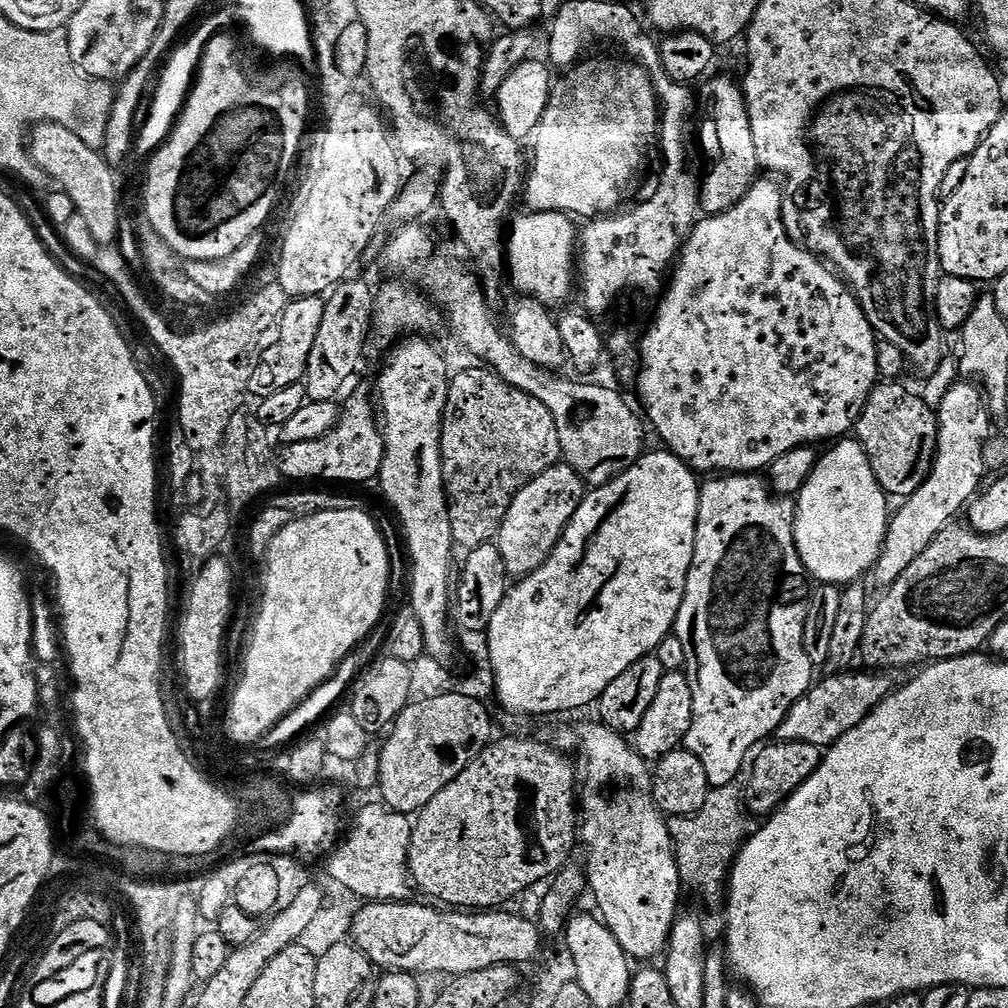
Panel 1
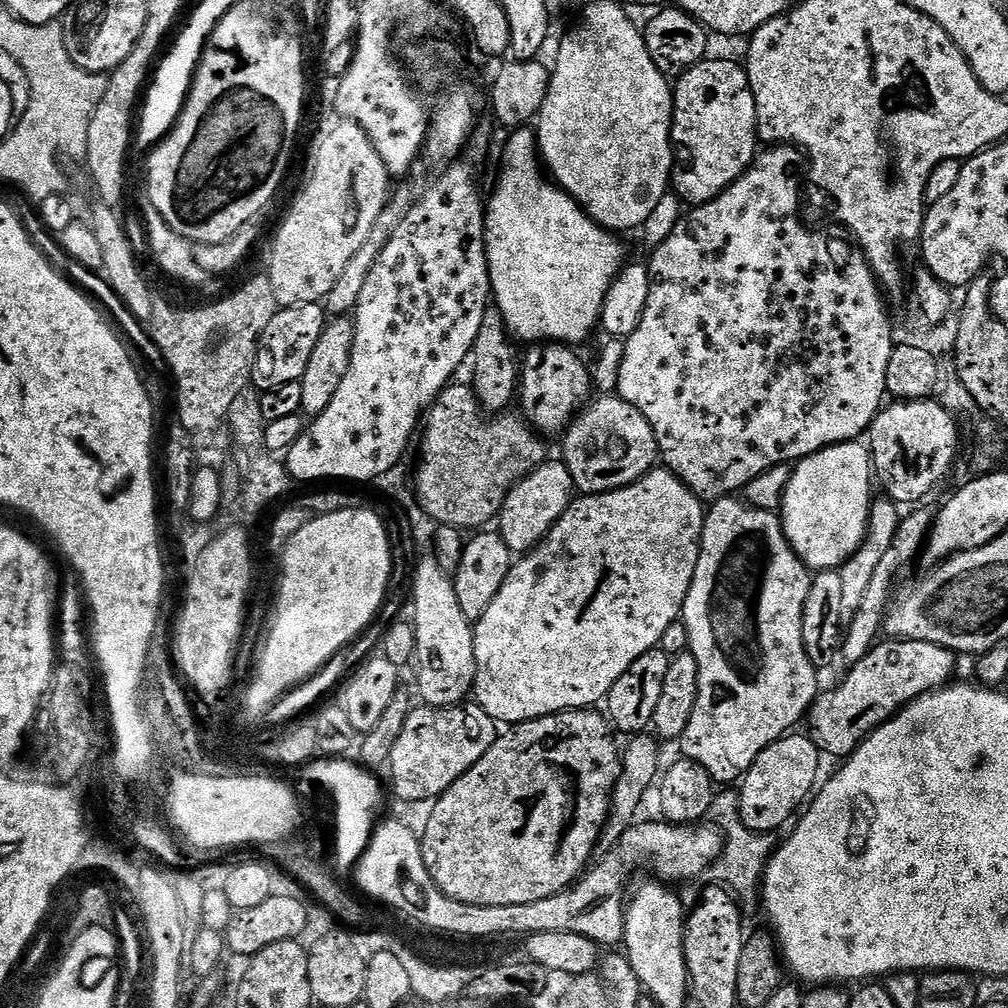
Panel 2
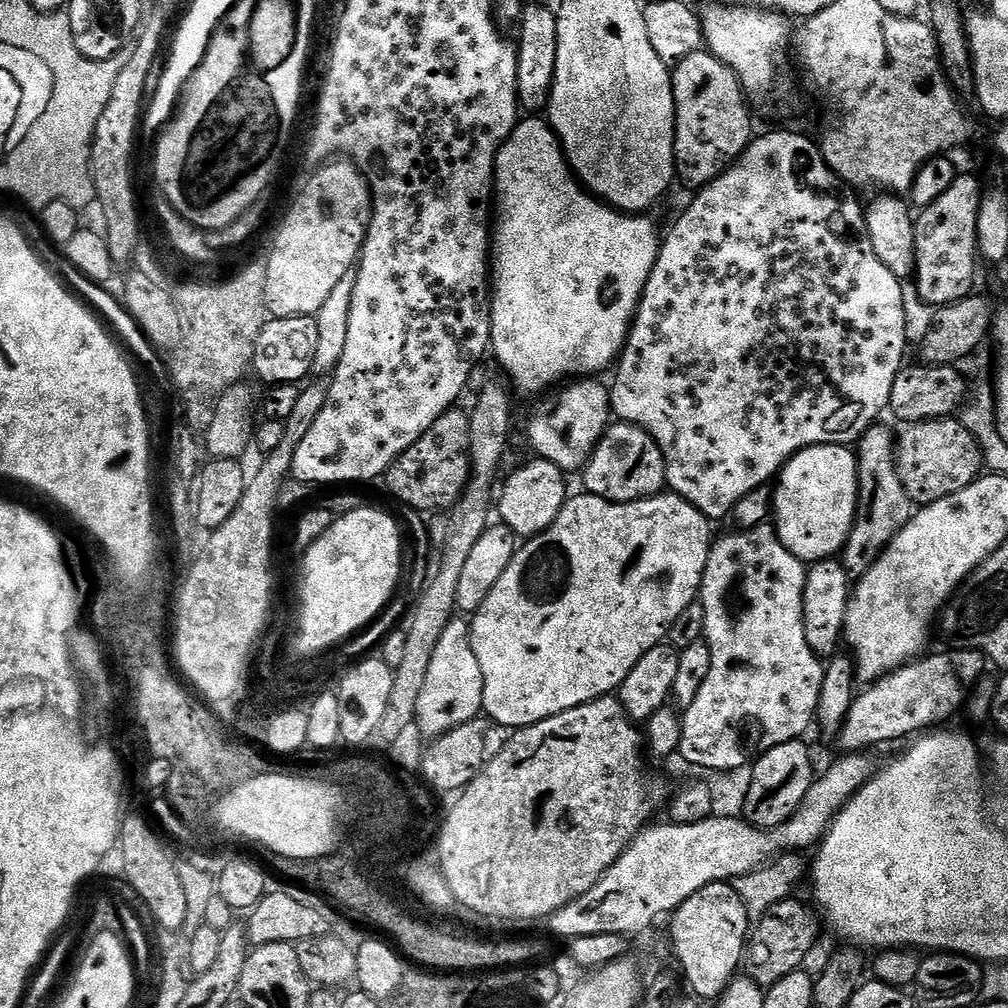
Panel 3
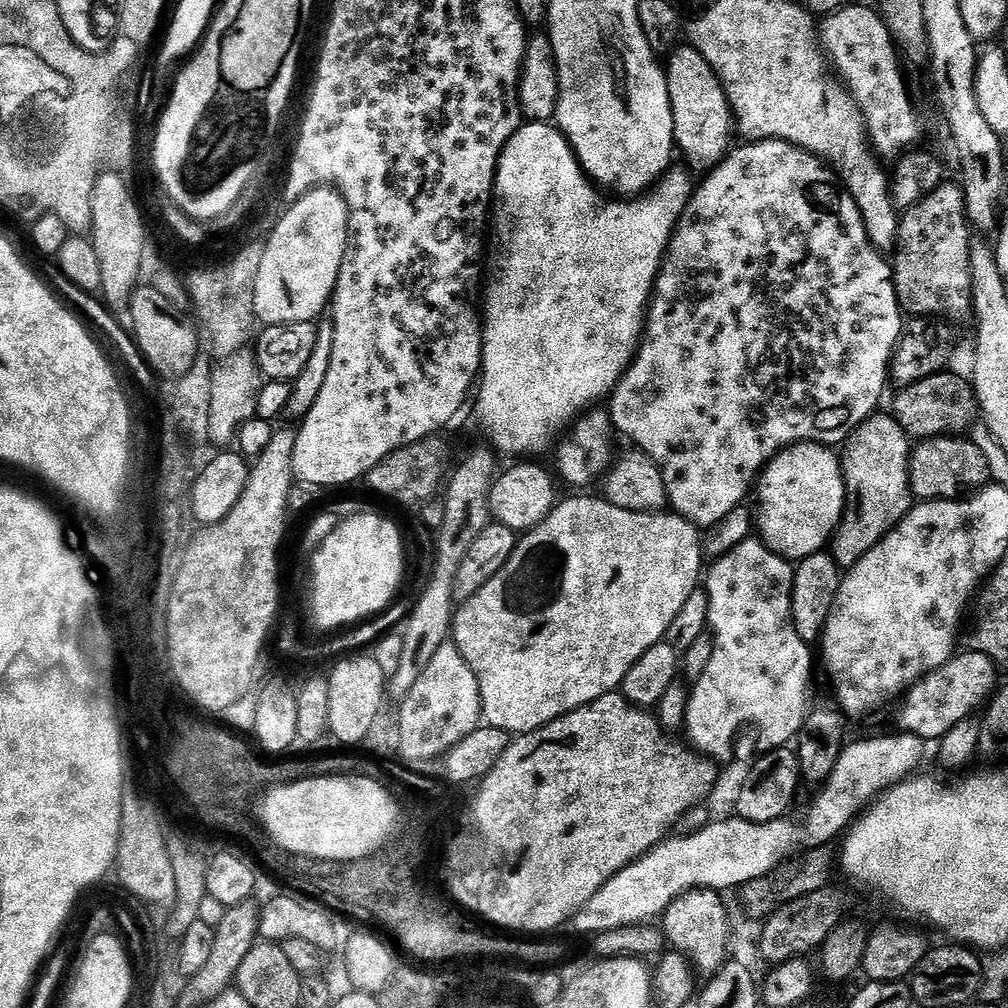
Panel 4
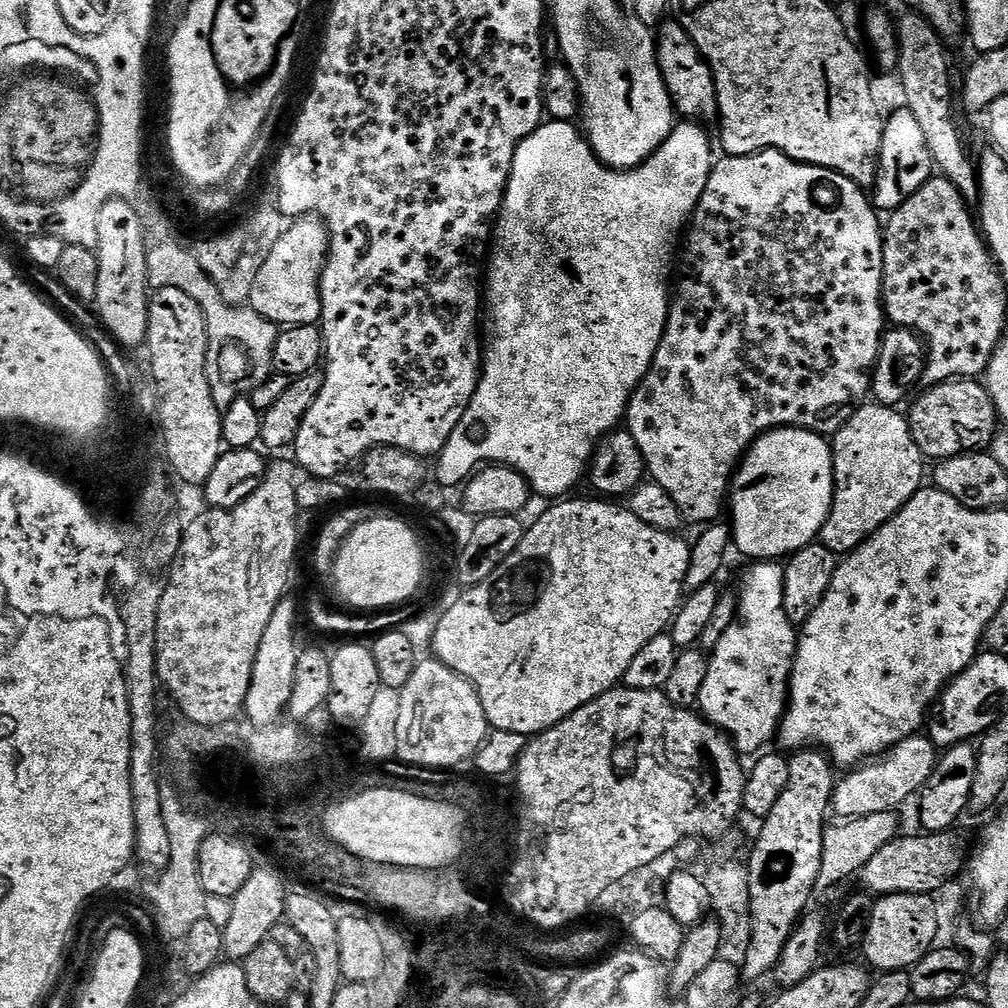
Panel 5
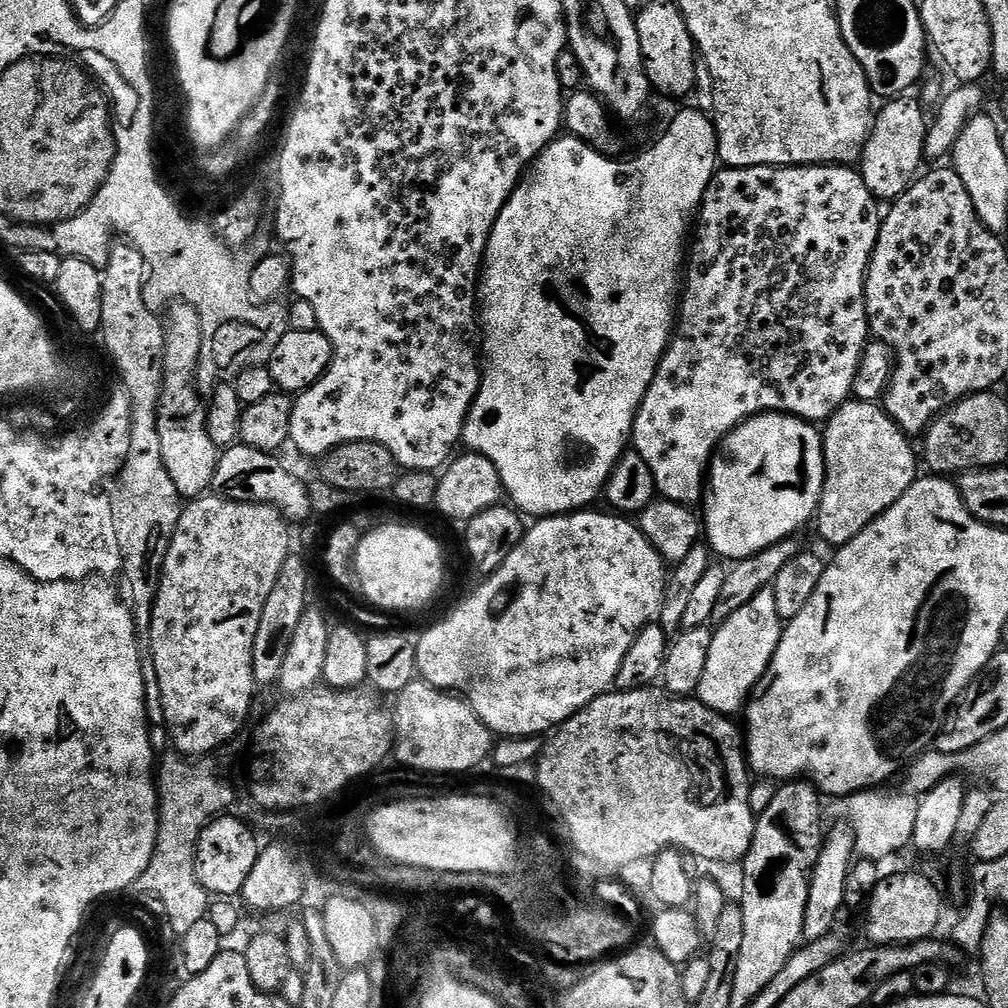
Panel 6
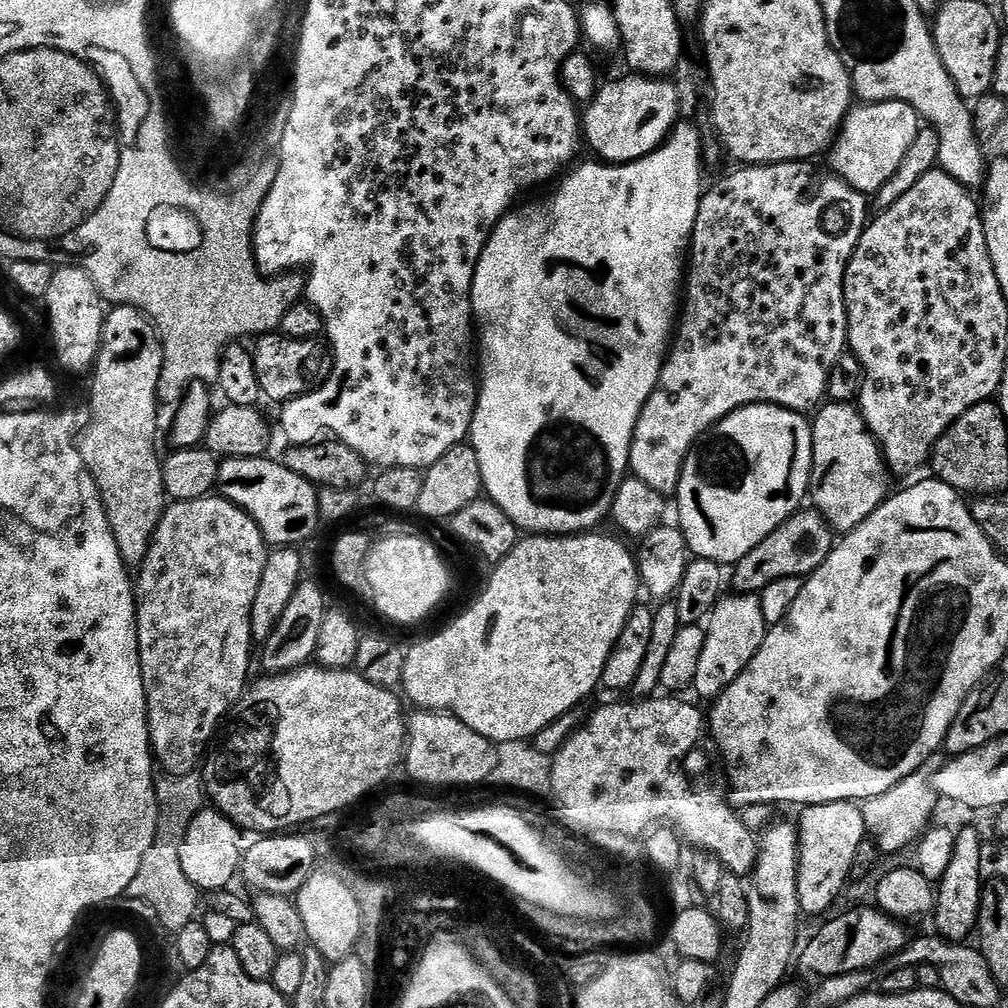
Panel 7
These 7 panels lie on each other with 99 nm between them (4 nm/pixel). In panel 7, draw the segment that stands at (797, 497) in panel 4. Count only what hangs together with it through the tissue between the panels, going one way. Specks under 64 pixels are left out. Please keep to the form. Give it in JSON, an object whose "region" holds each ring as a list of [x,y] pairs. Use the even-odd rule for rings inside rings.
{"region":[[[751,404],[731,412],[697,440],[682,466],[674,503],[680,507],[678,527],[693,557],[734,566],[778,526],[805,507],[812,487],[812,425],[799,412],[776,404]]]}

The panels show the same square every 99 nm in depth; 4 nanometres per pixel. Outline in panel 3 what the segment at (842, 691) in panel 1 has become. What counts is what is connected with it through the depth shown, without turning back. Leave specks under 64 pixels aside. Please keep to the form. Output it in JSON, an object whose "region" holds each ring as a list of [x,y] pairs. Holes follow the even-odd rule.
{"region":[[[951,650],[952,652],[936,652],[925,654],[910,664],[892,672],[889,676],[882,677],[875,684],[869,684],[853,699],[848,717],[840,727],[838,744],[844,747],[843,751],[848,754],[864,754],[867,748],[876,748],[879,744],[888,744],[891,740],[900,740],[903,736],[907,738],[923,734],[937,726],[944,726],[948,719],[956,711],[967,705],[976,683],[985,675],[984,664],[986,660],[979,652],[971,650]]]}

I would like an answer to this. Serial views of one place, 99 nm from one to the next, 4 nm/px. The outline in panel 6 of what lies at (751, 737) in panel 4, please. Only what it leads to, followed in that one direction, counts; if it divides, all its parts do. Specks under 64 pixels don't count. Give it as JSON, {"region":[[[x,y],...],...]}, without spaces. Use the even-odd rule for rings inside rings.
{"region":[[[763,588],[754,594],[754,598],[750,598],[750,602],[746,602],[746,606],[734,610],[734,614],[730,614],[730,618],[726,618],[726,622],[722,622],[713,631],[698,699],[710,710],[729,718],[735,717],[735,712],[743,713],[758,685],[767,677],[768,667],[774,652],[778,650],[782,633],[784,624],[778,614],[778,606],[774,603],[772,589]]]}

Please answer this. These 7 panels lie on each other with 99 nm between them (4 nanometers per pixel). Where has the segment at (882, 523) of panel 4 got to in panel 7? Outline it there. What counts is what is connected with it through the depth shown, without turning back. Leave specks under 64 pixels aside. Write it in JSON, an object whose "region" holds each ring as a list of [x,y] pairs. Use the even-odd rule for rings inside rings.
{"region":[[[825,403],[811,417],[810,423],[812,425],[811,503],[816,503],[813,504],[815,511],[827,520],[833,533],[850,533],[858,526],[862,526],[862,522],[866,522],[866,518],[870,518],[870,514],[874,514],[874,510],[878,510],[878,506],[882,506],[890,495],[888,489],[890,473],[888,464],[884,460],[884,452],[880,449],[880,444],[874,438],[872,431],[866,426],[855,403]]]}

